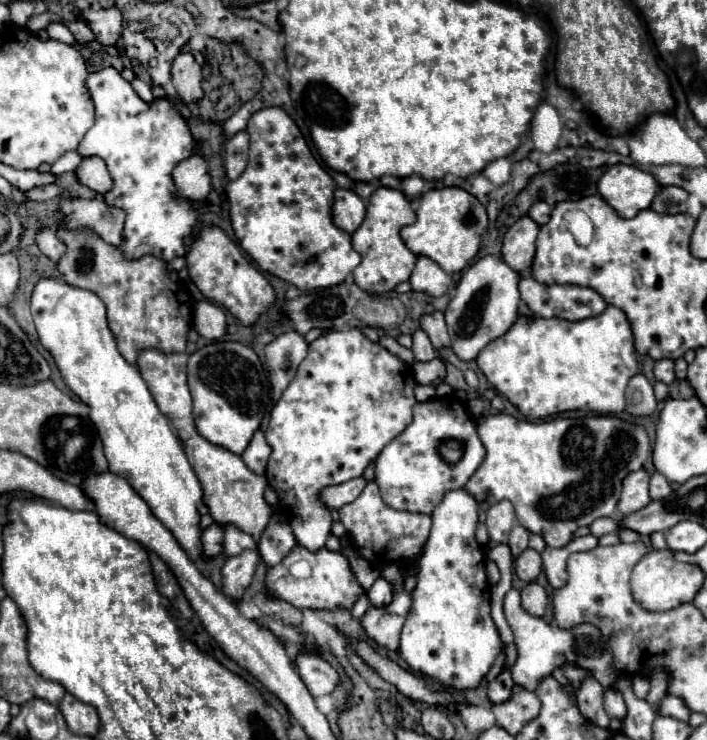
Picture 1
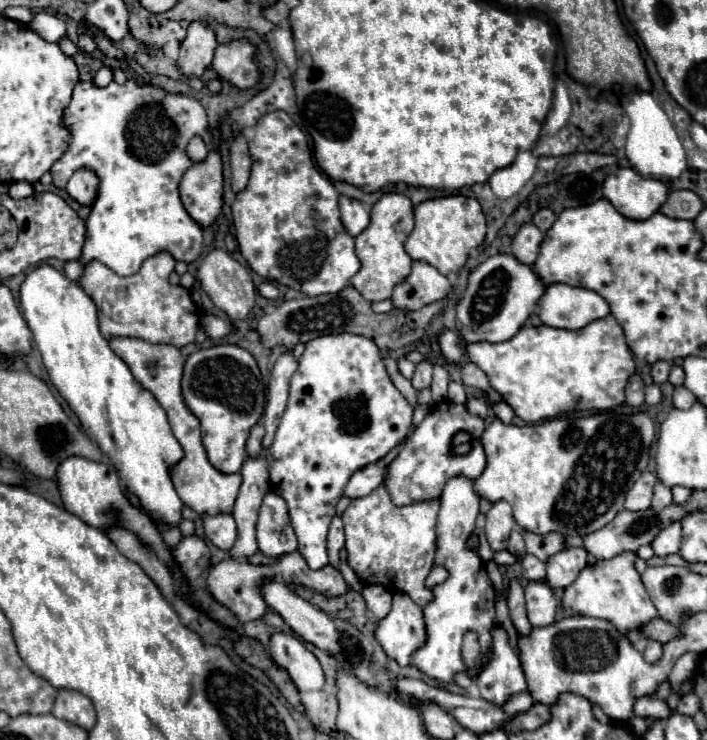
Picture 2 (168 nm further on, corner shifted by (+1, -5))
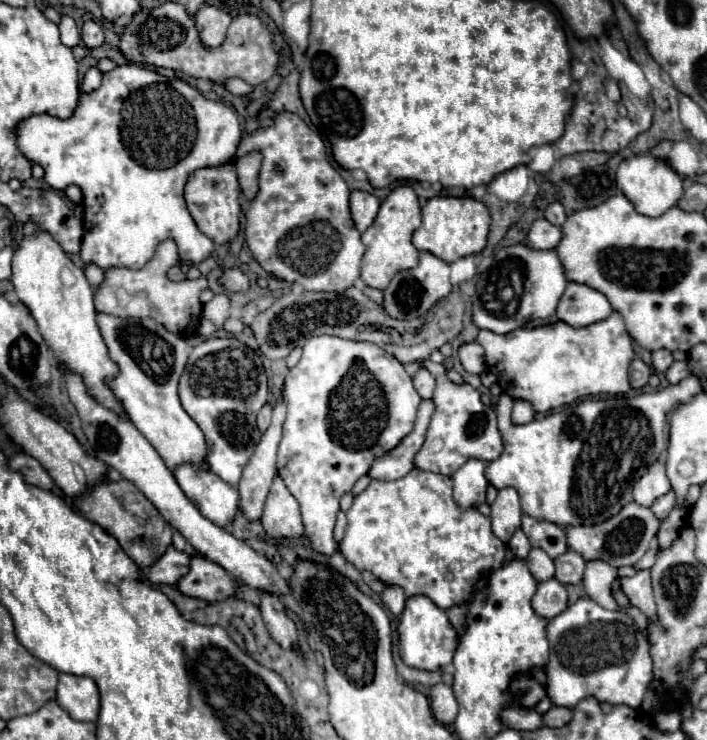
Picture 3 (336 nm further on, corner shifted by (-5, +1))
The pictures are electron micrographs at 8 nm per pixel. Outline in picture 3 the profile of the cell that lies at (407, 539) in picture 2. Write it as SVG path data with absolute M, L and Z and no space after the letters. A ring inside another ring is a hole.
M414 468L410 474L406 474L404 478L400 480L392 480L392 482L386 482L386 480L372 480L368 484L368 488L358 494L354 498L354 504L350 506L350 510L346 512L348 516L348 528L346 528L346 534L344 534L344 540L340 542L340 552L344 554L344 558L354 564L360 572L362 570L370 570L380 582L384 582L386 586L400 586L406 596L416 596L416 594L422 594L422 596L428 596L436 606L440 606L442 610L448 610L452 606L462 606L466 602L470 602L476 594L476 582L480 580L480 576L490 576L494 570L498 570L502 564L504 564L504 556L506 556L506 544L502 540L498 540L494 534L492 534L492 528L490 528L490 520L480 514L476 508L460 508L454 498L452 498L452 480L450 476L444 476L444 474L436 474L436 472L426 472L426 470L418 470Z

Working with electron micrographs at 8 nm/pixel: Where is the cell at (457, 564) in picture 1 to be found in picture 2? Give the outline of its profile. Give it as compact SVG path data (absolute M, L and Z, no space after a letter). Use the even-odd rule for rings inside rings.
M454 476L446 482L440 496L440 512L436 524L436 558L434 566L444 566L448 570L446 582L432 588L432 602L424 606L426 622L426 642L420 650L412 654L412 664L430 678L440 682L454 682L458 672L466 672L468 666L462 658L462 638L466 632L476 632L480 642L480 662L484 668L492 656L492 636L490 630L496 622L494 604L496 594L492 582L486 574L486 566L474 550L468 550L468 538L476 532L478 516L478 496L472 488L472 480L464 476Z

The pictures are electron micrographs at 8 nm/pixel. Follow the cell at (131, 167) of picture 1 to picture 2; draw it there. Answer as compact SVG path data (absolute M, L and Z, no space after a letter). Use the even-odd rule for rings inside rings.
M128 80L126 84L110 82L102 88L94 86L92 82L78 82L72 92L72 102L64 112L64 122L70 128L70 146L50 168L54 186L64 188L64 184L78 168L90 168L100 178L98 196L86 220L88 236L80 262L84 264L90 260L100 260L120 276L136 274L140 270L140 264L152 254L160 254L160 250L172 254L174 260L182 260L186 264L194 262L202 254L204 246L202 228L190 218L190 214L178 200L178 182L186 168L192 166L192 160L186 156L190 138L202 136L206 144L212 142L208 118L202 104L184 94L172 94L150 84L138 86L134 80Z

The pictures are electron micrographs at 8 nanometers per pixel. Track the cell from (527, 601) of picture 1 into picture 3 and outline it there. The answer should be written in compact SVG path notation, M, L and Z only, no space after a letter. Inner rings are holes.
M556 578L540 582L538 590L532 598L532 608L542 618L554 618L568 606L568 594L564 584L560 584Z

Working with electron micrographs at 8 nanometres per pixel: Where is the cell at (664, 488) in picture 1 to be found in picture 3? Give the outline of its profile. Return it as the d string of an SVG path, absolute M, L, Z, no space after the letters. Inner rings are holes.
M668 492L666 496L662 496L662 498L658 498L652 506L650 506L650 510L654 512L654 516L658 516L658 520L664 520L668 514L670 514L670 510L676 506L676 500L674 500L674 492Z

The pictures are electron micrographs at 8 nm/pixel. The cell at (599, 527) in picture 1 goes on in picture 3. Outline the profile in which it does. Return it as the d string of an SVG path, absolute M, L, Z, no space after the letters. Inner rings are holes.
M524 514L522 516L522 530L526 532L530 544L542 548L550 558L558 558L560 554L564 554L568 550L564 530L552 522L538 520L538 518Z

